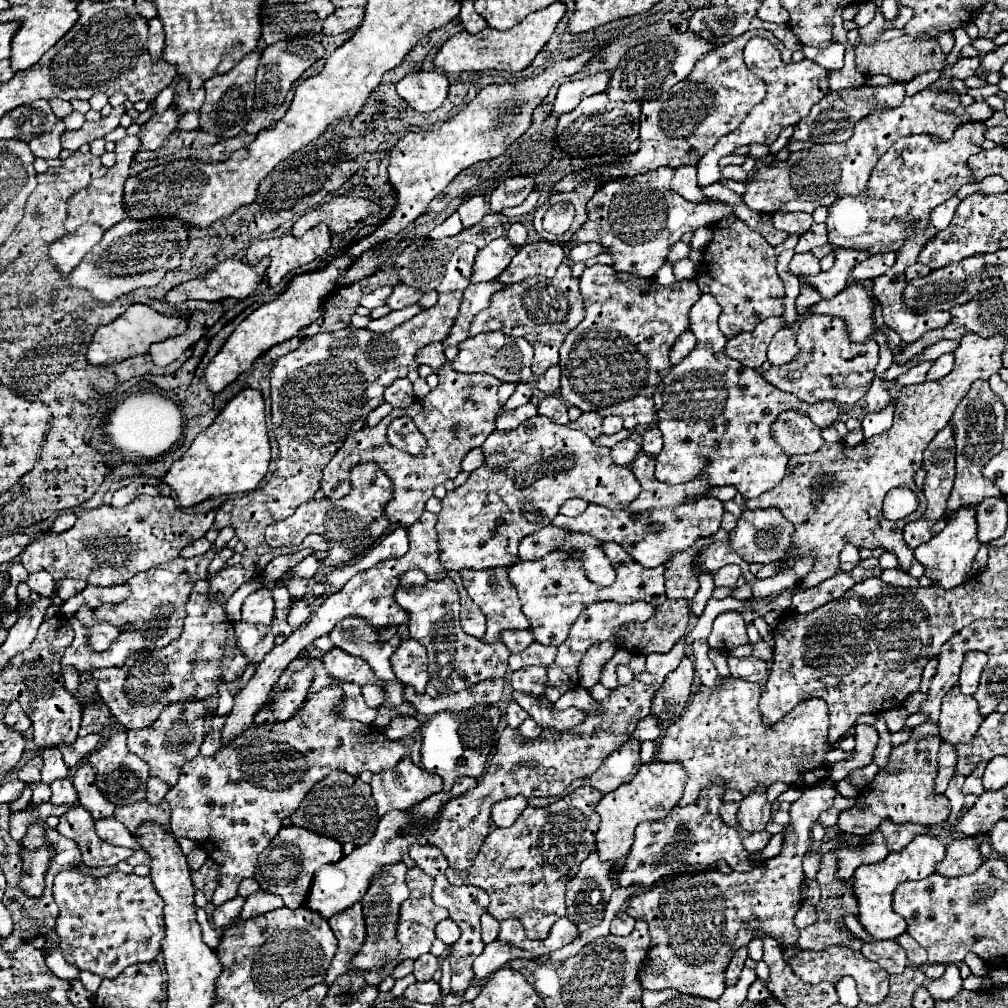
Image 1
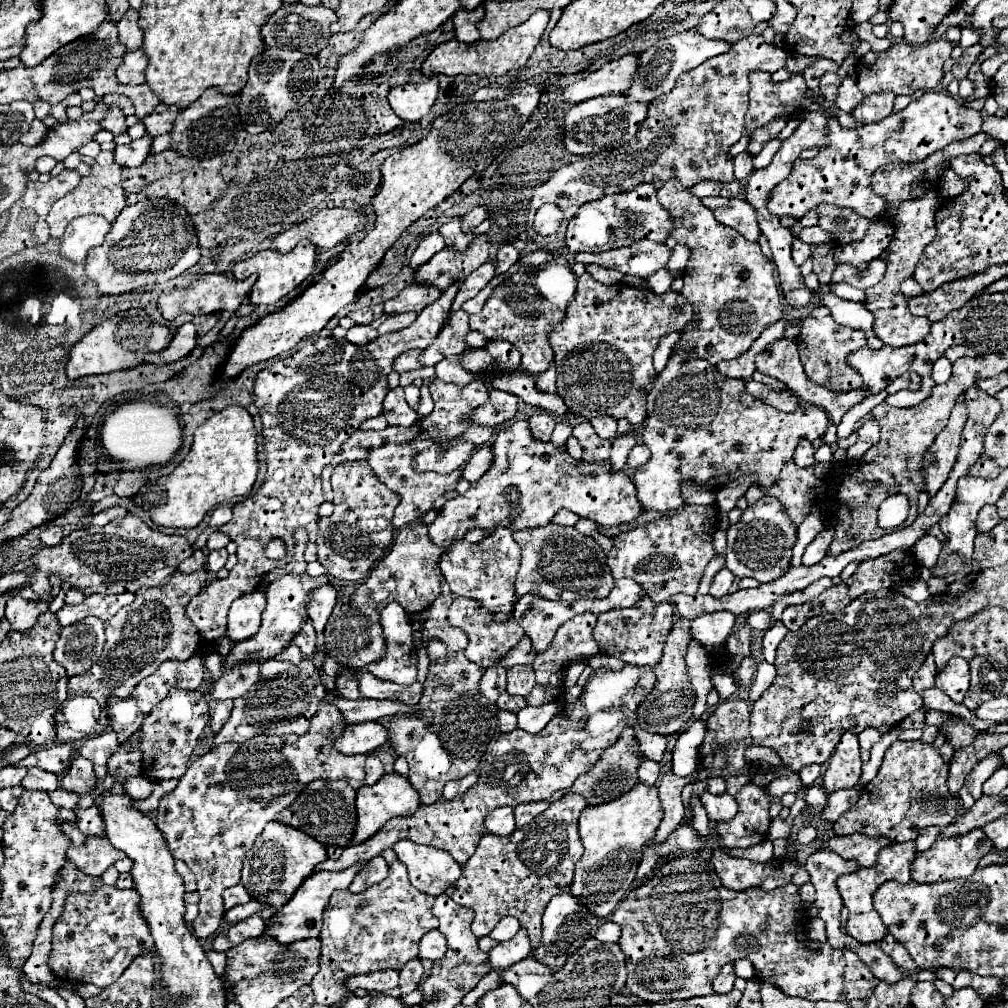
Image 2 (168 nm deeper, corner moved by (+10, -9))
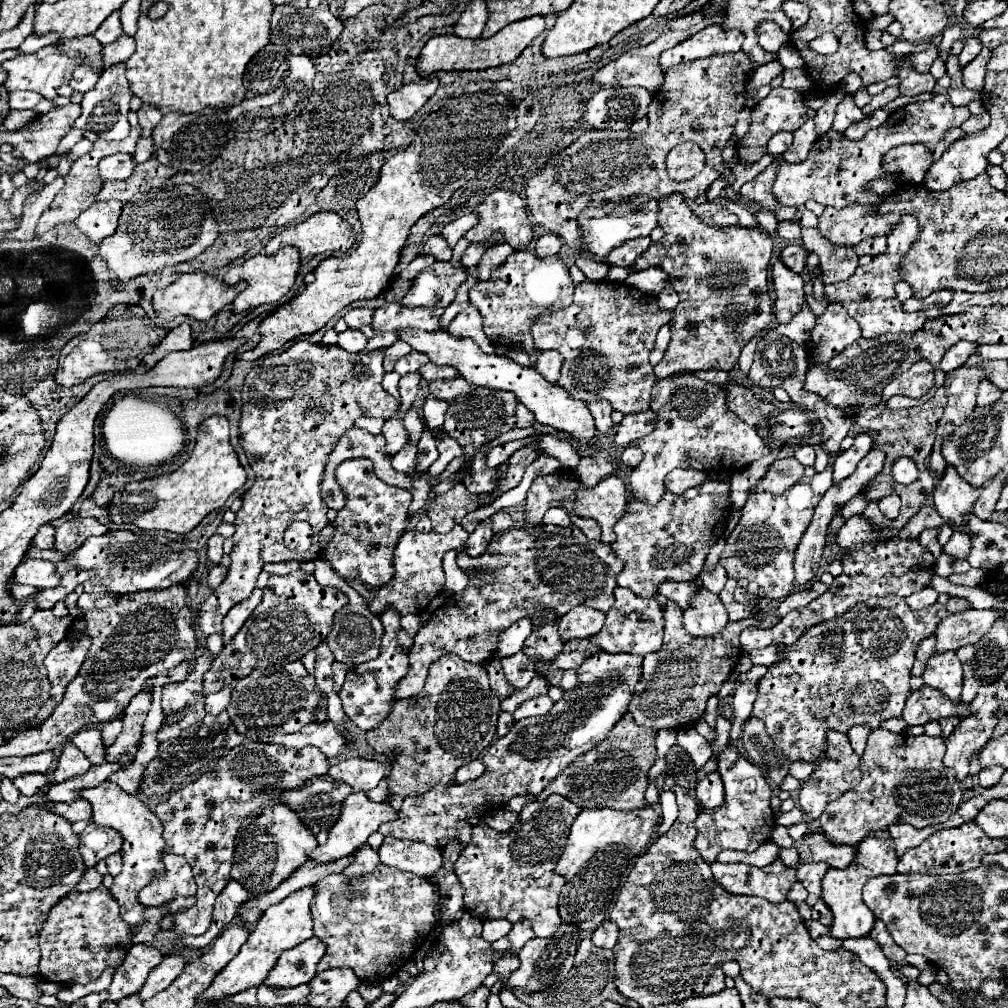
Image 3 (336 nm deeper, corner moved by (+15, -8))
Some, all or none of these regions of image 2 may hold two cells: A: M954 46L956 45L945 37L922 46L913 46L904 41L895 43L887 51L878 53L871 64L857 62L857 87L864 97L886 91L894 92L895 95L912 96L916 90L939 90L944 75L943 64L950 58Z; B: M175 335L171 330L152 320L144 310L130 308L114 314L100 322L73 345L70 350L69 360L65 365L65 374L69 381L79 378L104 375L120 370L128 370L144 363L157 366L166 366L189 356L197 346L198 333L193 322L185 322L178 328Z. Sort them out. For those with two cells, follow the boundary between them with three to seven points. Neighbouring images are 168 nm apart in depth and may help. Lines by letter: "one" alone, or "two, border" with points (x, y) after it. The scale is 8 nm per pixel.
A: one
B: two, border (172, 335), (170, 341), (163, 349), (148, 352), (143, 357), (144, 362)

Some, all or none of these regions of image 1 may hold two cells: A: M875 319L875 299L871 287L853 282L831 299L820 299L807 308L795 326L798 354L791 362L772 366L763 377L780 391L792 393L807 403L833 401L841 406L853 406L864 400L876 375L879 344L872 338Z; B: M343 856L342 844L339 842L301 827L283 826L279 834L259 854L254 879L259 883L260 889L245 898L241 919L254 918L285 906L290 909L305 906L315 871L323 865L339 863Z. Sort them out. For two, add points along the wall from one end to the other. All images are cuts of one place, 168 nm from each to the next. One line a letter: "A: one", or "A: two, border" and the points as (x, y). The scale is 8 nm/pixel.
A: two, border (807, 313), (838, 316), (844, 322), (846, 333), (853, 342), (863, 342), (871, 338)
B: two, border (260, 888), (276, 894), (285, 905)

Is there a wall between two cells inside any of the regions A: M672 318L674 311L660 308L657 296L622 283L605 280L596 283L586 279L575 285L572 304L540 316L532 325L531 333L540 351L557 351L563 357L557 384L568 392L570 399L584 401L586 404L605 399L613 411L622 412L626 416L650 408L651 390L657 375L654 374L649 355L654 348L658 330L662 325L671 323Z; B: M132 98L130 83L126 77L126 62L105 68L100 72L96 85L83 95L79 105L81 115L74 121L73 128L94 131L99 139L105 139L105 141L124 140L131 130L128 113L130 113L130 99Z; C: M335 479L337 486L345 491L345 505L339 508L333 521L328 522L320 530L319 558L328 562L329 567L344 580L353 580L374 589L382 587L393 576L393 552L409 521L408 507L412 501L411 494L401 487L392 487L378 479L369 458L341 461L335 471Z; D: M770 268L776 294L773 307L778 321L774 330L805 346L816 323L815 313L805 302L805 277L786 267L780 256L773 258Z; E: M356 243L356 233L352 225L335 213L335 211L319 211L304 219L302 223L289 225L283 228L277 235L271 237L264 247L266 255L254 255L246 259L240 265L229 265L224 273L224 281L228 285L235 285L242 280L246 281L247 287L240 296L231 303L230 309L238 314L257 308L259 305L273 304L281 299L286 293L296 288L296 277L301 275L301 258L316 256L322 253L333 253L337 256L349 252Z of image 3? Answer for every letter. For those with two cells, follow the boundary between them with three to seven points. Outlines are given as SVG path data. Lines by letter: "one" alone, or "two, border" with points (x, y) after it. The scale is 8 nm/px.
A: one
B: one
C: one
D: two, border (804, 301), (787, 322), (778, 323)
E: two, border (266, 255), (273, 254), (282, 246), (290, 245), (299, 251), (301, 257)

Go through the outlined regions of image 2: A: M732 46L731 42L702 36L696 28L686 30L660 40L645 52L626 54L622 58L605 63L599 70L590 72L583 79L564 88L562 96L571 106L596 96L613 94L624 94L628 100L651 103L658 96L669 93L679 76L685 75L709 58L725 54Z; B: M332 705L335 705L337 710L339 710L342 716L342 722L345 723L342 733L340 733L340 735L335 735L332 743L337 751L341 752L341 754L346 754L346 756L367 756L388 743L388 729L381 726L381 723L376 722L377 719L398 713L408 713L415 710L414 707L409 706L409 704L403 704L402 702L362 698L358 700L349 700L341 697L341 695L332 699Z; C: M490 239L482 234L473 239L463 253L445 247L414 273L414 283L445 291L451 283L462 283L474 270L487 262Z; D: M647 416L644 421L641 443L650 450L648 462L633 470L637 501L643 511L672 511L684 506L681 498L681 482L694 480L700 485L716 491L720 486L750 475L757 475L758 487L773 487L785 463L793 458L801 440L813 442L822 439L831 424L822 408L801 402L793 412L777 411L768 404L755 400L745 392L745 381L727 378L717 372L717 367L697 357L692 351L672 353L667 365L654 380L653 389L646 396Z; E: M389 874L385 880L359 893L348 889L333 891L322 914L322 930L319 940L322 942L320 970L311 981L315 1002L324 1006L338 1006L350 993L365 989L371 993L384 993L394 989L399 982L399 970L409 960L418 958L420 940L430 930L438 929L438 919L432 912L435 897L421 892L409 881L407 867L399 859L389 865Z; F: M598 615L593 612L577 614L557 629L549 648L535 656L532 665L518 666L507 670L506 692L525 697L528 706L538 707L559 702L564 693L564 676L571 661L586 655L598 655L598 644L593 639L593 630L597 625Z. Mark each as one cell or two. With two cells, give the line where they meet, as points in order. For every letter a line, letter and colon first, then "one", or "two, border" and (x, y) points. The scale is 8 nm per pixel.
A: two, border (637, 54), (639, 66), (632, 77), (630, 88), (623, 93)
B: two, border (375, 721), (367, 720), (347, 723), (345, 725)
C: one
D: one
E: two, border (398, 970), (388, 968), (350, 975), (343, 983), (344, 988), (349, 993)
F: two, border (532, 665), (535, 682), (525, 697)

